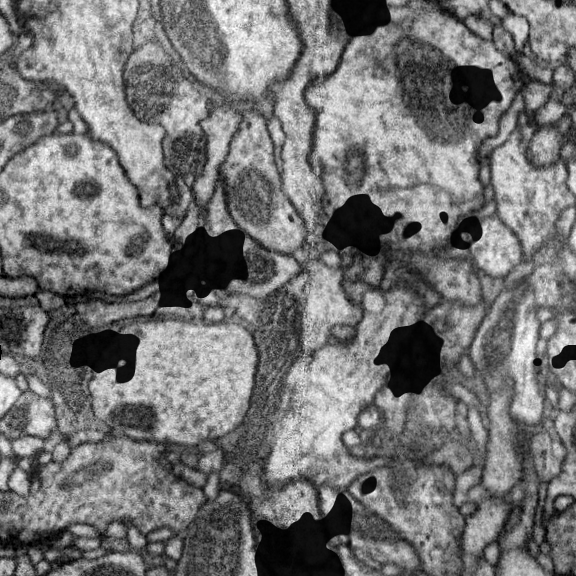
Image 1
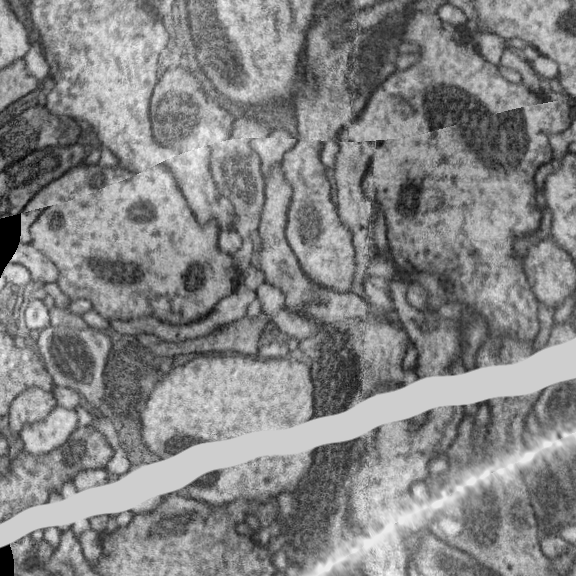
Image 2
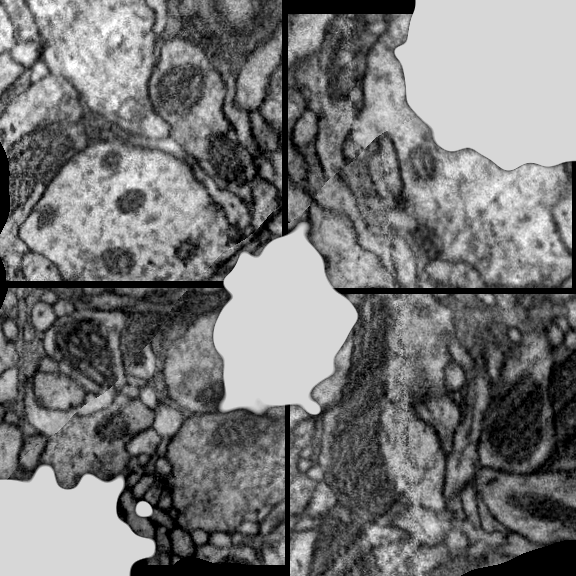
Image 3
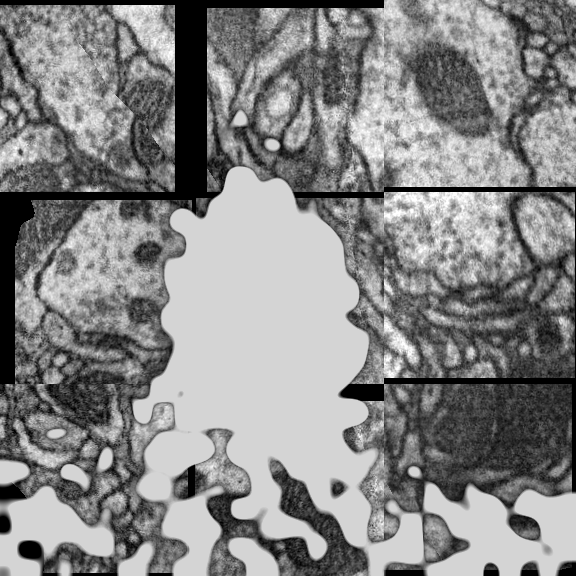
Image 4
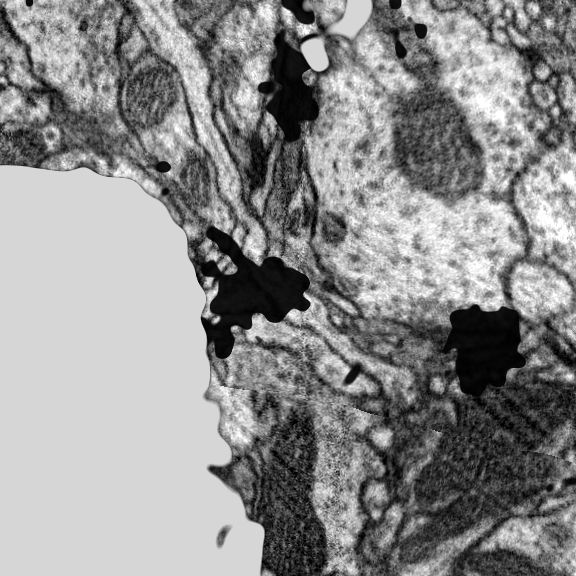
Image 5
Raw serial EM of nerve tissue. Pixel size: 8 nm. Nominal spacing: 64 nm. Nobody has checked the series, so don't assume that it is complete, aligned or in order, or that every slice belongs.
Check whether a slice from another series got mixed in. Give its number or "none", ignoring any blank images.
none

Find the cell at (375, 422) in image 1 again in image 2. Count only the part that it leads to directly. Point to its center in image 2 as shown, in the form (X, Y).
(440, 466)

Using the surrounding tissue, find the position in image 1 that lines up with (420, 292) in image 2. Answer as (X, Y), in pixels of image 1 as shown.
(365, 268)

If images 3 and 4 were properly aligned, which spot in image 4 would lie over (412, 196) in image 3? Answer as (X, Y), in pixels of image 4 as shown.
(375, 215)

